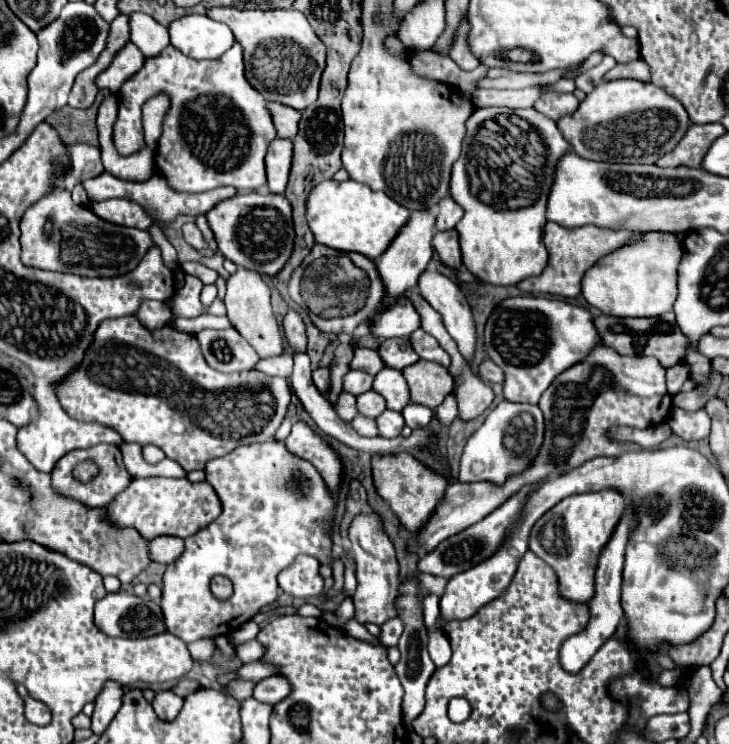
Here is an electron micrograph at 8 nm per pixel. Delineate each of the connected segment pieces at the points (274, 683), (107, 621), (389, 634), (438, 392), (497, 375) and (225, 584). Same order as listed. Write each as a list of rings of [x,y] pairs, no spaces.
[[[272,675],[272,677],[266,677],[266,679],[262,679],[262,681],[256,683],[252,697],[256,701],[260,701],[260,703],[274,705],[274,703],[282,701],[288,693],[290,693],[290,683],[284,677]]]
[[[126,591],[108,593],[96,603],[96,625],[110,637],[152,637],[166,631],[160,605]]]
[[[392,619],[392,621],[386,621],[382,627],[380,627],[380,635],[378,635],[378,641],[386,647],[394,647],[398,645],[398,637],[402,633],[402,623],[398,619]]]
[[[422,359],[402,369],[402,375],[410,389],[410,401],[430,409],[434,409],[434,401],[442,403],[454,385],[452,375],[442,365]]]
[[[484,359],[480,363],[480,377],[488,383],[502,383],[502,369],[492,359]]]
[[[214,577],[212,583],[210,583],[210,589],[212,589],[214,597],[220,599],[220,601],[224,601],[224,599],[228,599],[232,595],[232,585],[230,585],[230,581],[226,577]]]

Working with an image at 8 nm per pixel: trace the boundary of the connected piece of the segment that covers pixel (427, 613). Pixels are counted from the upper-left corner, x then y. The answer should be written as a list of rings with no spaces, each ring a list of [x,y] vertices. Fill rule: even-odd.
[[[434,593],[426,595],[422,605],[424,605],[424,623],[430,629],[436,625],[436,617],[438,617],[438,595],[434,595]]]

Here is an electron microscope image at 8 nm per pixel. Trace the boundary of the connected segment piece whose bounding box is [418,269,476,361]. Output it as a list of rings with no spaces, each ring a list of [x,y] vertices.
[[[424,271],[418,279],[420,295],[442,315],[450,337],[458,343],[464,359],[472,359],[476,345],[476,329],[472,309],[460,287],[440,271]]]

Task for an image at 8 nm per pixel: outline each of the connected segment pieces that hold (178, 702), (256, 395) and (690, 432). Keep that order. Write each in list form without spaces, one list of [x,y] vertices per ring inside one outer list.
[[[166,689],[166,691],[156,693],[152,707],[158,713],[158,717],[162,717],[164,721],[172,721],[178,715],[178,711],[182,709],[182,703],[184,703],[182,697],[178,697],[172,689]]]
[[[134,315],[104,319],[94,333],[94,341],[86,349],[82,363],[62,381],[54,383],[54,393],[72,419],[106,425],[118,431],[126,443],[152,443],[160,447],[166,457],[180,463],[184,471],[204,469],[208,459],[222,457],[240,445],[270,441],[290,403],[290,387],[286,379],[268,377],[258,371],[214,371],[202,357],[196,335],[182,333],[170,323],[164,329],[164,337],[160,337],[160,329],[148,333]]]
[[[674,407],[668,417],[668,425],[672,427],[672,431],[678,437],[682,437],[686,441],[708,439],[708,435],[710,435],[710,417],[704,409],[686,411],[686,409]]]

